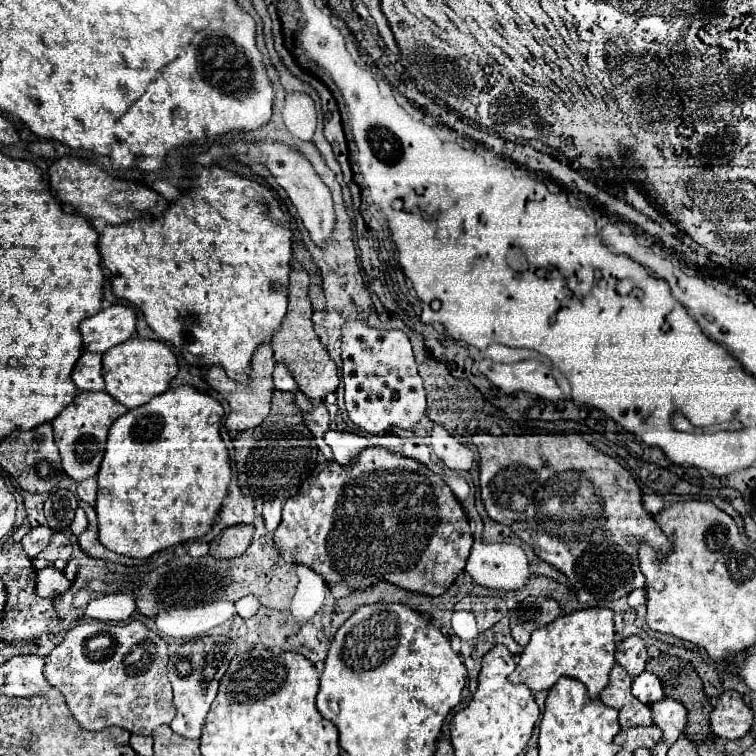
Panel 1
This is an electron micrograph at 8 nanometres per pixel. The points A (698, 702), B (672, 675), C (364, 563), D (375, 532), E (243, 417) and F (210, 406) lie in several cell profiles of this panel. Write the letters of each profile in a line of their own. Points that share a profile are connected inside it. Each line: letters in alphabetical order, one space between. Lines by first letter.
A B
C D
E
F

